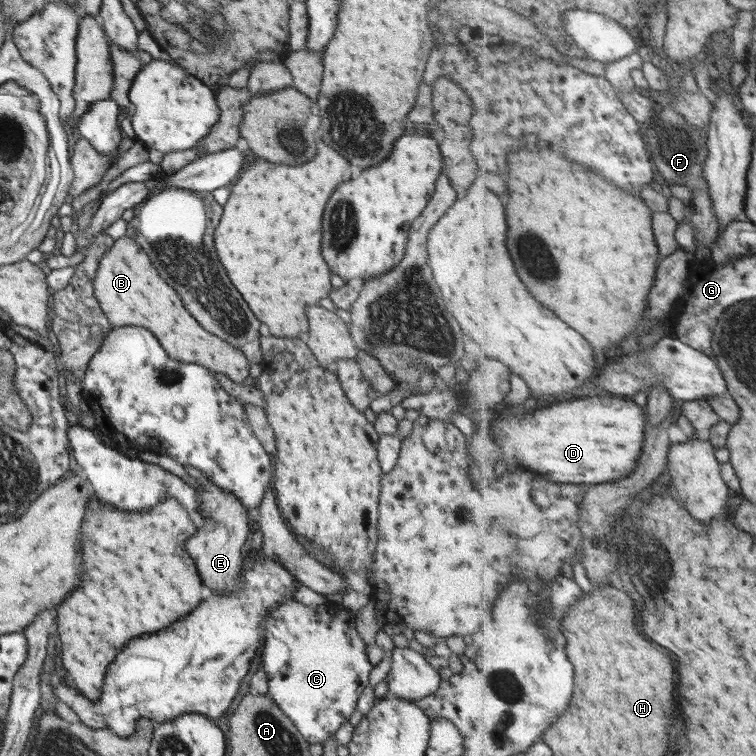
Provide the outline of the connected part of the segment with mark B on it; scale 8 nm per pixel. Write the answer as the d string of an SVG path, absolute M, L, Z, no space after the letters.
M122 235L112 241L111 248L99 259L92 285L99 308L113 327L135 326L147 330L155 336L171 360L203 365L212 373L223 374L236 383L248 382L247 357L231 344L207 333L192 318L178 294L158 276L133 238Z

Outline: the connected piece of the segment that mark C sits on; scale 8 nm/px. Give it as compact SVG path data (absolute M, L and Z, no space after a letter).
M295 599L279 603L263 619L263 645L259 653L261 668L267 677L267 696L293 723L305 742L322 744L347 721L359 694L368 685L367 676L372 666L365 653L365 642L353 626L352 614L321 604L305 606Z

